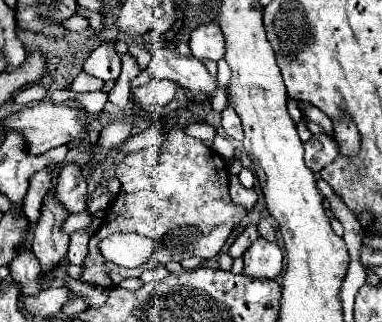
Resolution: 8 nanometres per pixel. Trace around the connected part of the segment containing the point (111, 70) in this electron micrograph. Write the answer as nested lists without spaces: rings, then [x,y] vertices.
[[[102,44],[98,46],[84,62],[84,72],[100,78],[104,82],[116,80],[120,76],[120,58],[114,50],[114,44]]]

